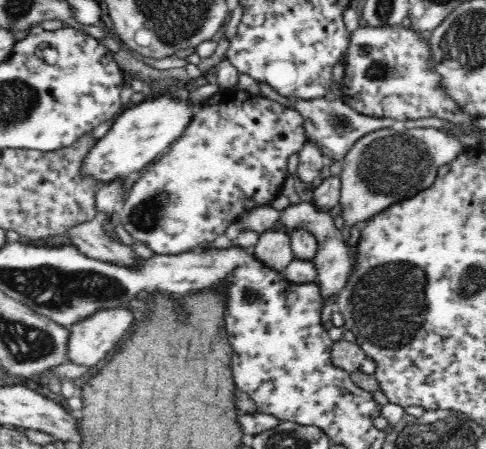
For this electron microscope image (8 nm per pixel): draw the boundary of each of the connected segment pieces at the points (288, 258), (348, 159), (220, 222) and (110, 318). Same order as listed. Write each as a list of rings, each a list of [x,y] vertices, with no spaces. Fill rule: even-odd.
[[[284,231],[262,232],[258,243],[250,252],[256,261],[277,272],[283,272],[294,259],[290,235]]]
[[[434,128],[381,129],[359,139],[341,161],[339,226],[350,229],[359,226],[388,206],[431,188],[438,170],[458,159],[467,149],[454,134]]]
[[[236,87],[220,89],[204,101],[202,106],[196,108],[194,116],[182,137],[170,146],[170,150],[162,154],[158,162],[152,162],[148,166],[143,178],[138,180],[138,183],[124,199],[119,212],[120,222],[134,242],[144,244],[158,255],[176,255],[188,251],[208,249],[210,244],[222,235],[226,225],[233,218],[239,217],[239,214],[243,213],[246,207],[268,205],[272,198],[276,196],[276,193],[281,192],[281,186],[287,171],[287,160],[294,152],[299,152],[305,146],[305,136],[304,119],[296,109],[284,107],[278,102],[272,102],[266,97],[250,94],[248,91],[238,90]]]
[[[125,308],[98,310],[90,318],[69,327],[67,362],[93,370],[106,354],[118,344],[130,328],[134,317]]]

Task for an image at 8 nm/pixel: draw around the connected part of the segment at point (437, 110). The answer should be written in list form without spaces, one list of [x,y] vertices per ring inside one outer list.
[[[364,26],[359,27],[351,35],[347,48],[344,79],[341,80],[343,102],[346,102],[359,114],[374,118],[394,118],[401,123],[408,119],[438,117],[452,123],[467,125],[470,120],[456,103],[450,101],[441,90],[441,78],[431,66],[428,40],[421,40],[419,34],[402,26]]]

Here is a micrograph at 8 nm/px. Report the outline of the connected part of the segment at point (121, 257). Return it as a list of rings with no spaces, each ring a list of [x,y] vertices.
[[[97,212],[94,218],[81,222],[63,232],[70,246],[74,246],[81,254],[94,260],[118,263],[119,265],[135,265],[137,258],[131,246],[121,242],[115,242],[106,235],[102,229],[102,223],[108,219],[103,212]]]

